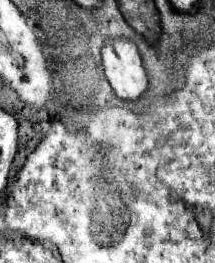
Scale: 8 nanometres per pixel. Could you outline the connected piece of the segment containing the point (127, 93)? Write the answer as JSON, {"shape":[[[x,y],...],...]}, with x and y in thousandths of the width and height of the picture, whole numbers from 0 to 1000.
{"shape":[[[581,141],[498,148],[470,179],[488,293],[563,376],[647,376],[684,346],[684,285],[637,171]]]}

